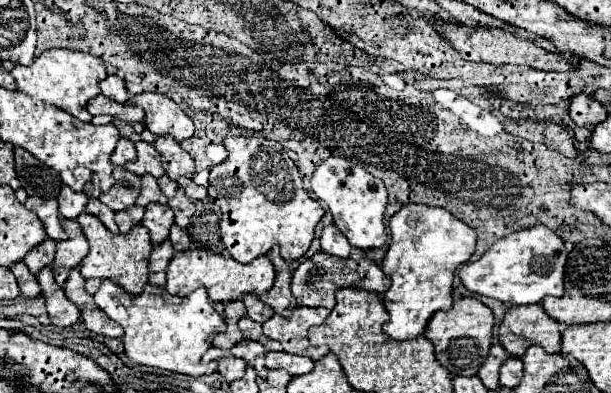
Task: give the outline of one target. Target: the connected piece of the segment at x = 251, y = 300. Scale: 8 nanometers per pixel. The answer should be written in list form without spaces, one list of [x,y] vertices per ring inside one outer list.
[[[248,294],[248,296],[244,296],[244,298],[242,298],[242,302],[244,302],[246,310],[248,310],[248,318],[250,318],[250,320],[264,322],[266,318],[274,316],[272,308],[266,308],[266,304],[262,304],[258,296],[252,296],[252,294]]]

